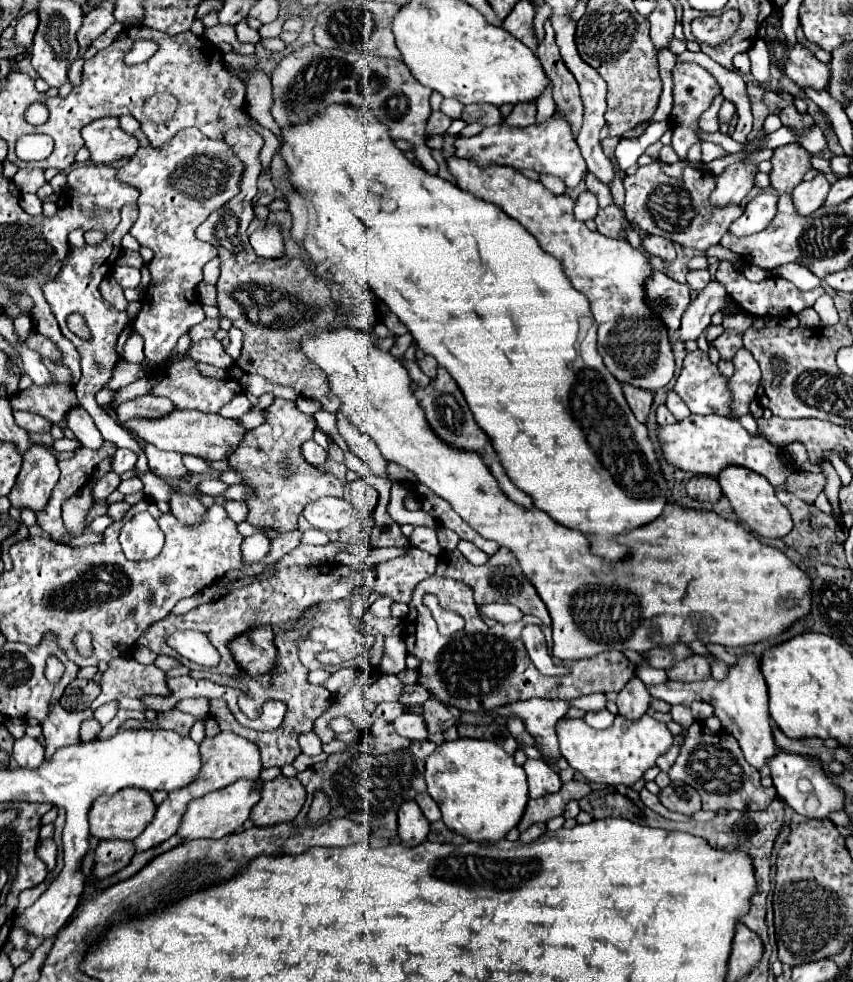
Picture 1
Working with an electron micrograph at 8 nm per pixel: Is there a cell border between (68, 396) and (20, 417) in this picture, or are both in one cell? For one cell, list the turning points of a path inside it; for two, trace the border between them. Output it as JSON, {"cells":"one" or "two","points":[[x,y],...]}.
{"cells":"two","points":[[13,411],[29,411],[34,412],[35,414],[40,414],[41,416],[47,418],[47,420],[50,420],[54,425]]}

